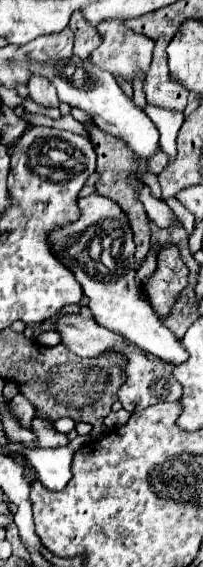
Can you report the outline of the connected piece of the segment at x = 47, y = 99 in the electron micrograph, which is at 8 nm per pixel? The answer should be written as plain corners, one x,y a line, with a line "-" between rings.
32,78
32,82
28,84
28,90
30,90
30,98
36,104
40,104
44,108
60,106
58,94
56,94
56,90
52,90
52,84
46,78

